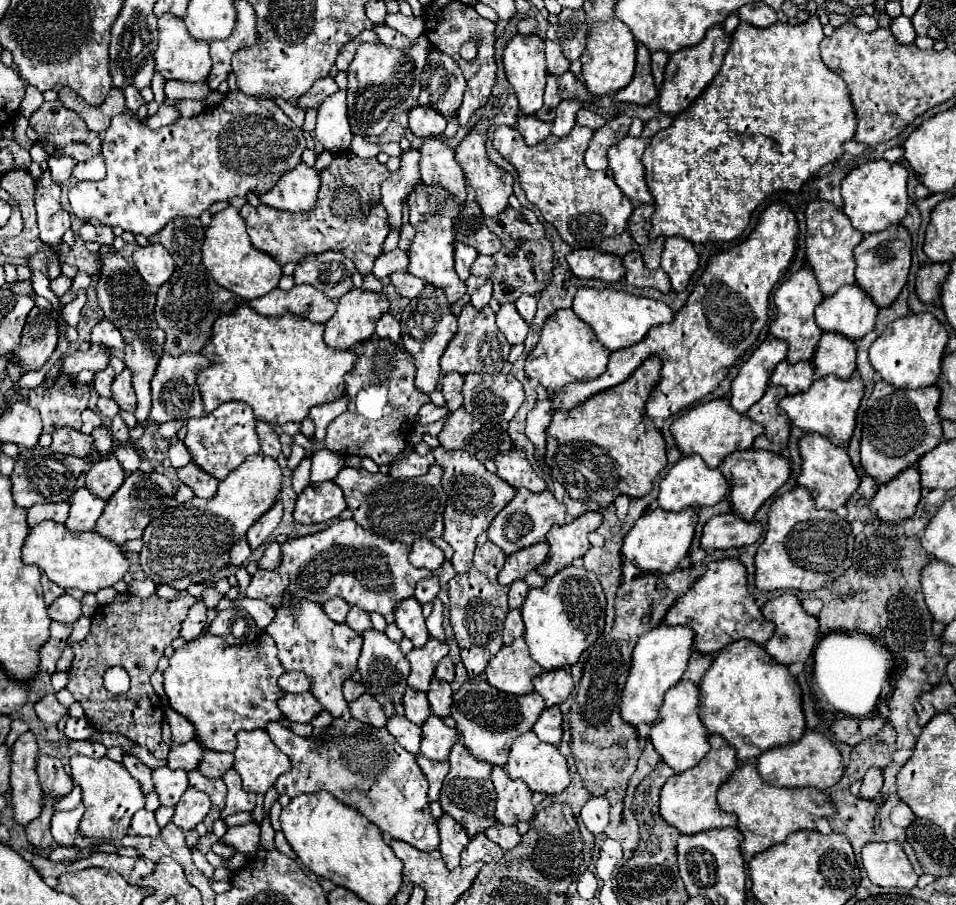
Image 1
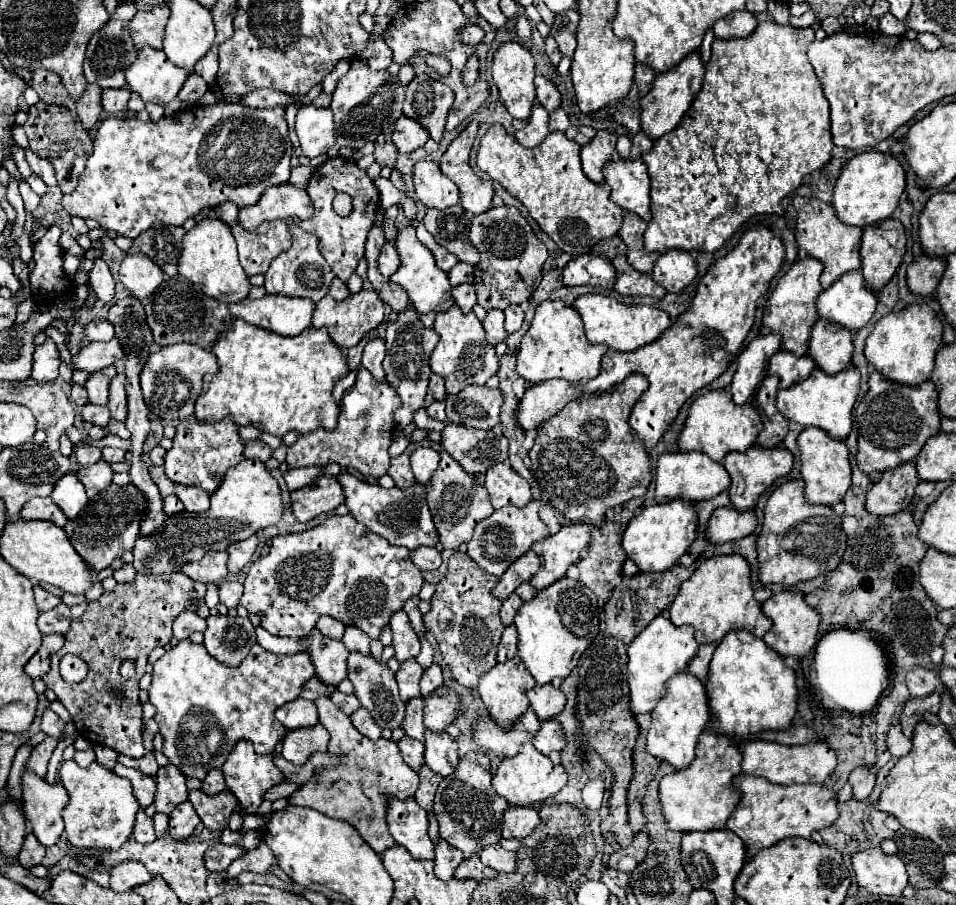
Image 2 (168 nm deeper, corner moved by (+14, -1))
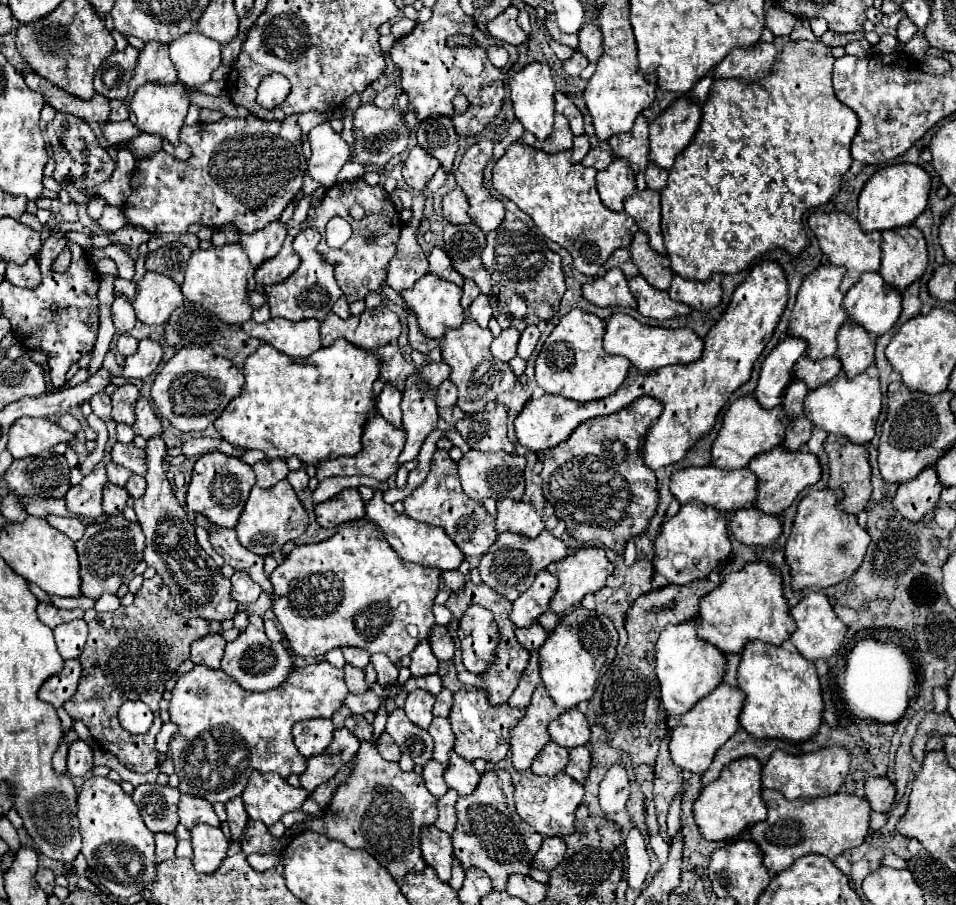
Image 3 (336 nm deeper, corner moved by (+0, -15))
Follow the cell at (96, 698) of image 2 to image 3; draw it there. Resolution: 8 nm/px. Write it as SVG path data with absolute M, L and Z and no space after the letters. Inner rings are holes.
M156 574L152 580L144 580L144 584L142 584L140 592L136 594L132 606L128 606L128 608L120 606L116 612L100 612L88 624L90 626L90 636L88 636L88 642L86 642L84 652L80 656L80 662L82 662L82 668L84 668L80 688L64 704L68 714L74 720L82 720L86 724L86 728L90 730L90 734L96 738L96 742L104 750L112 752L128 770L140 772L140 774L150 772L158 766L158 752L154 748L154 742L156 742L156 734L162 728L160 706L158 704L160 704L162 694L166 690L166 682L172 678L176 668L190 656L190 644L208 634L208 620L184 620L184 618L176 616L176 612L172 612L172 608L174 608L172 596L168 594L168 588L164 586L160 576ZM126 700L142 700L152 710L154 724L152 724L150 732L130 734L120 726L118 710Z

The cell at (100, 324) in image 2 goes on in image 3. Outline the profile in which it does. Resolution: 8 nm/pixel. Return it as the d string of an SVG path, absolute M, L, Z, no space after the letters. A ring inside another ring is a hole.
M130 334L120 336L116 346L118 346L118 350L120 350L124 356L130 356L130 354L134 354L134 352L138 350L138 342L136 342L136 338L132 338Z

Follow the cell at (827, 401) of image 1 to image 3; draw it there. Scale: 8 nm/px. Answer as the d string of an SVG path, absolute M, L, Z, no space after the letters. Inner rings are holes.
M840 372L834 380L828 384L812 390L806 400L808 408L808 418L814 422L814 426L830 432L830 434L842 434L848 436L854 444L866 444L874 438L876 432L876 420L882 410L882 392L880 392L880 382L878 376L870 374L860 374L852 380L846 378L844 372Z

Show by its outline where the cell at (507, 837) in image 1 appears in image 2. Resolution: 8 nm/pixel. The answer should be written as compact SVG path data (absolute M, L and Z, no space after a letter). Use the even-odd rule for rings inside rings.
M488 844L488 846L484 846L480 850L480 860L486 866L490 866L490 868L494 868L498 872L510 872L510 870L514 870L516 864L514 864L512 856L516 856L516 854L504 850L500 844Z

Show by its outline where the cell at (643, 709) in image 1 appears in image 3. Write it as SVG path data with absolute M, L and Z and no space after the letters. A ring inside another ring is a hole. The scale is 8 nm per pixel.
M682 622L660 632L656 642L656 674L662 690L662 704L668 716L686 714L698 700L708 696L726 674L726 656L716 646L696 636L696 622Z

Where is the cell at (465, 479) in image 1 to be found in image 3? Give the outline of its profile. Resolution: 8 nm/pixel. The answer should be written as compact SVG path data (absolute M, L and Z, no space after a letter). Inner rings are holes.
M448 450L434 452L428 478L404 500L404 510L406 510L406 516L410 516L418 522L426 522L430 526L444 528L446 534L456 542L456 546L464 552L466 558L484 556L496 540L494 518L486 512L486 508L482 504L468 500L468 496L464 496L464 490L462 490L460 478L458 478L458 470L456 470L456 462L450 460Z

